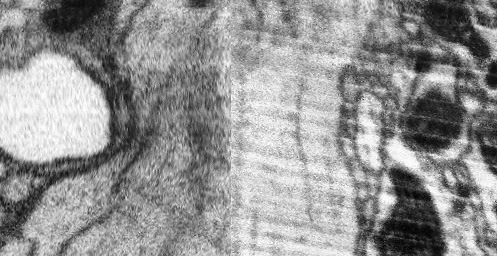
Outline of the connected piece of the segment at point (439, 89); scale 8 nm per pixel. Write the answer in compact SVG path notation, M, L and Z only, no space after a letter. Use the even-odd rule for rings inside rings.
M449 53L446 61L434 61L428 69L421 73L416 84L416 93L412 96L408 115L404 117L404 131L412 145L420 151L428 153L432 161L440 167L446 165L452 167L468 153L473 142L471 125L473 119L462 105L460 94L462 89L458 87L460 74L463 72L457 57ZM432 145L432 147L430 147Z

